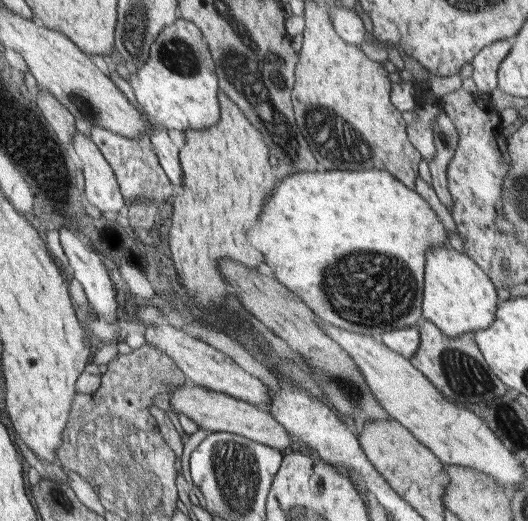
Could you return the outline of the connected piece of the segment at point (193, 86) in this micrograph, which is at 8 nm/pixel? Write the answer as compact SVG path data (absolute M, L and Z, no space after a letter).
M183 18L175 19L151 45L145 66L128 79L144 113L167 129L204 130L220 120L218 77L202 37L193 23Z

